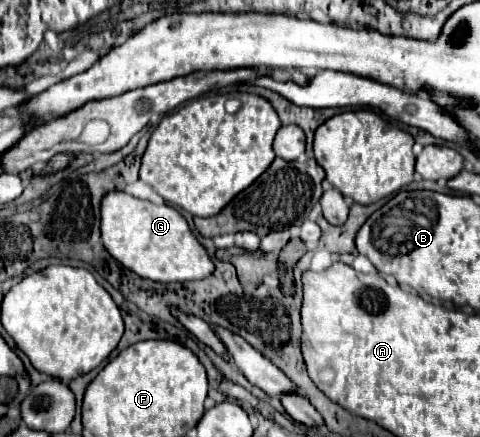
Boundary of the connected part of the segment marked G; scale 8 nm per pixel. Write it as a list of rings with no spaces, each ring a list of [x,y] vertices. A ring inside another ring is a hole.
[[[113,190],[101,200],[101,238],[105,250],[131,272],[155,282],[183,282],[207,278],[213,262],[197,242],[185,218],[169,204],[139,200],[127,192]]]

